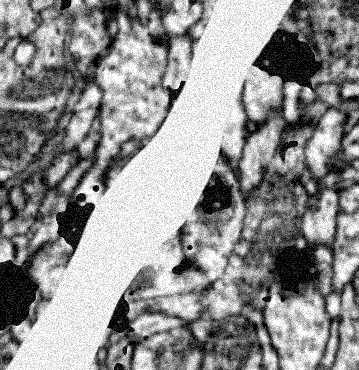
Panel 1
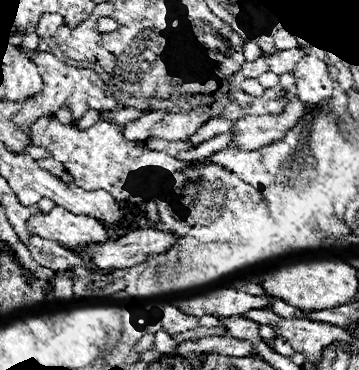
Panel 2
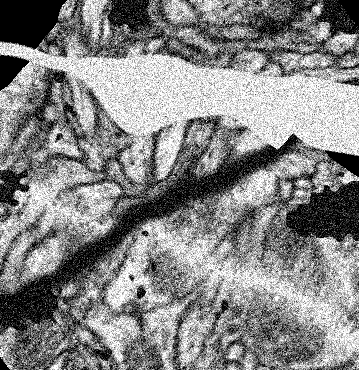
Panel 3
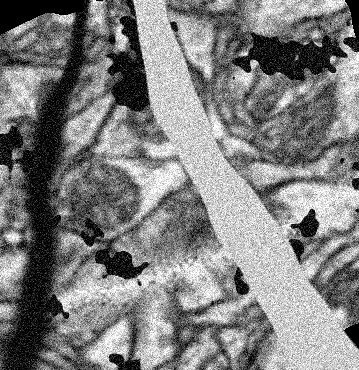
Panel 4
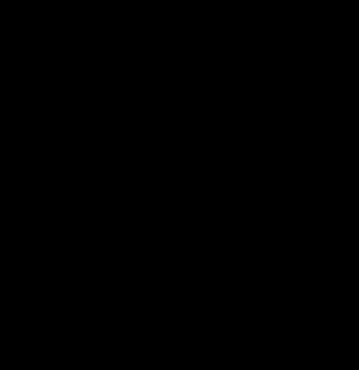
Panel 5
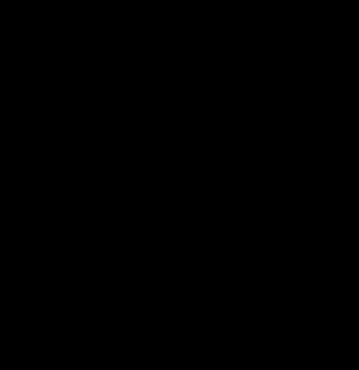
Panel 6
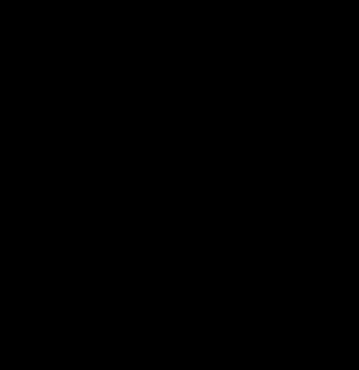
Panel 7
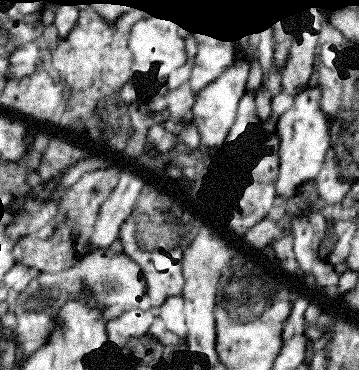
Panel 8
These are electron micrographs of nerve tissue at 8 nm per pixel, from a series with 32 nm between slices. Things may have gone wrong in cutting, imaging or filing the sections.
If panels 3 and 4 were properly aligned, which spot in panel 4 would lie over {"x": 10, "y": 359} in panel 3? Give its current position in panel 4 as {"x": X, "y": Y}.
{"x": 333, "y": 116}

